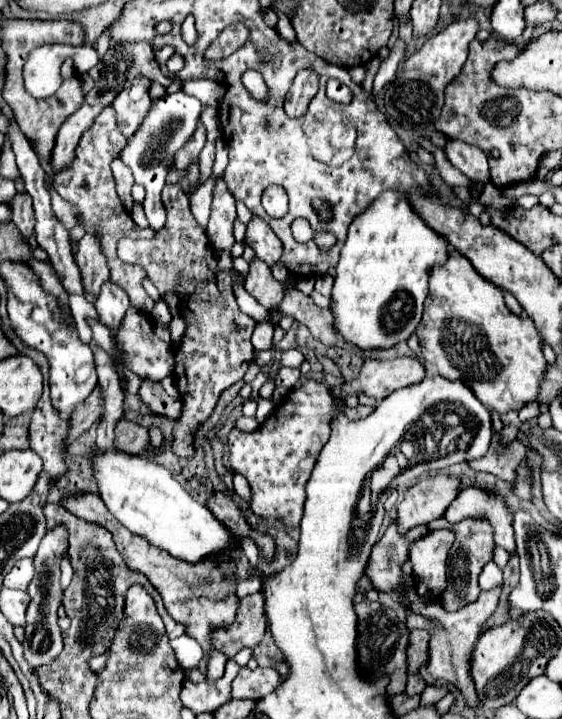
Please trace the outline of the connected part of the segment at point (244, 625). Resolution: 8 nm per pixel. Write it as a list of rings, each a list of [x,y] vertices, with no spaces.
[[[248,595],[240,599],[236,621],[228,629],[214,633],[214,647],[226,657],[236,655],[244,647],[256,647],[264,639],[262,597]]]

